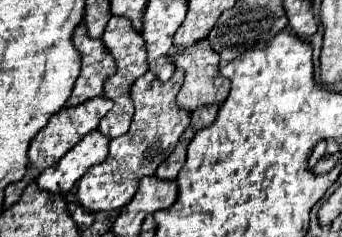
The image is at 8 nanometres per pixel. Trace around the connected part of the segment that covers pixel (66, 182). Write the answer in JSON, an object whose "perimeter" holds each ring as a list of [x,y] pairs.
{"perimeter":[[[93,130],[85,138],[81,138],[77,146],[73,146],[73,150],[69,150],[69,154],[65,154],[65,158],[57,162],[57,166],[45,170],[37,178],[37,184],[43,190],[65,194],[81,180],[81,176],[91,166],[101,164],[107,158],[107,152],[109,152],[109,138],[99,130]]]}

